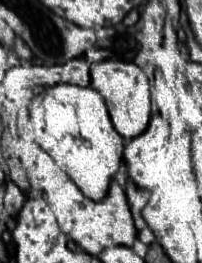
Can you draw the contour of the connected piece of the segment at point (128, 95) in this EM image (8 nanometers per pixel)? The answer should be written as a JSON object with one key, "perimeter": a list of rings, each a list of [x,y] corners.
{"perimeter":[[[106,59],[102,63],[94,63],[90,67],[90,87],[96,89],[108,107],[114,129],[124,139],[134,139],[148,129],[150,123],[150,83],[144,71],[136,63]]]}

